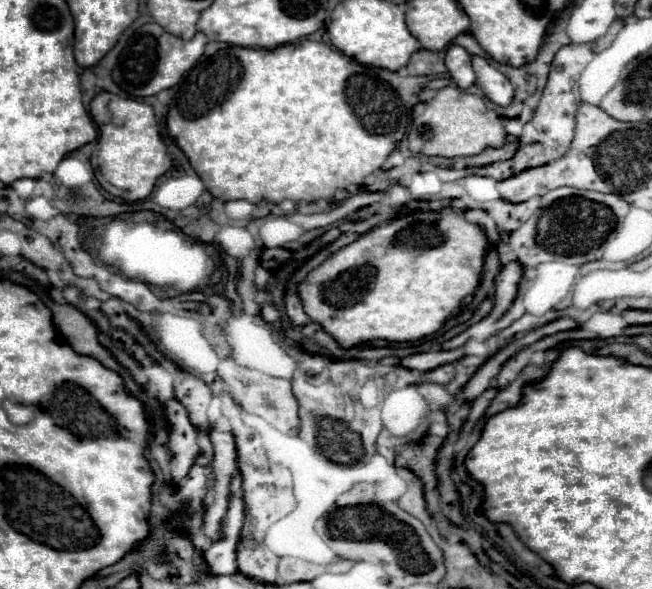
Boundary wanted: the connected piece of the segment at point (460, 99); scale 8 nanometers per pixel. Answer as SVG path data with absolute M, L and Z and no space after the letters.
M454 86L442 88L434 100L426 104L426 110L414 118L408 134L410 150L424 156L474 156L488 146L504 146L506 132L502 128L502 118L488 110L480 96L460 92Z

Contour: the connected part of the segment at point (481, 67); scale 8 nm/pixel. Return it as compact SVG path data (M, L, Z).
M472 56L472 68L476 72L476 84L484 90L488 100L492 100L498 106L508 106L512 102L514 88L510 80L494 66L490 66L486 58Z

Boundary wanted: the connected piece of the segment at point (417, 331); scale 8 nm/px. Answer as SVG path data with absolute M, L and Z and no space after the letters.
M446 206L442 210L412 212L372 228L356 242L328 256L328 260L308 274L298 292L304 312L314 322L322 324L322 328L330 332L344 348L374 338L412 342L440 330L440 326L462 304L462 300L474 294L480 284L488 246L488 234L482 230L482 226L468 222L464 218L464 210Z

